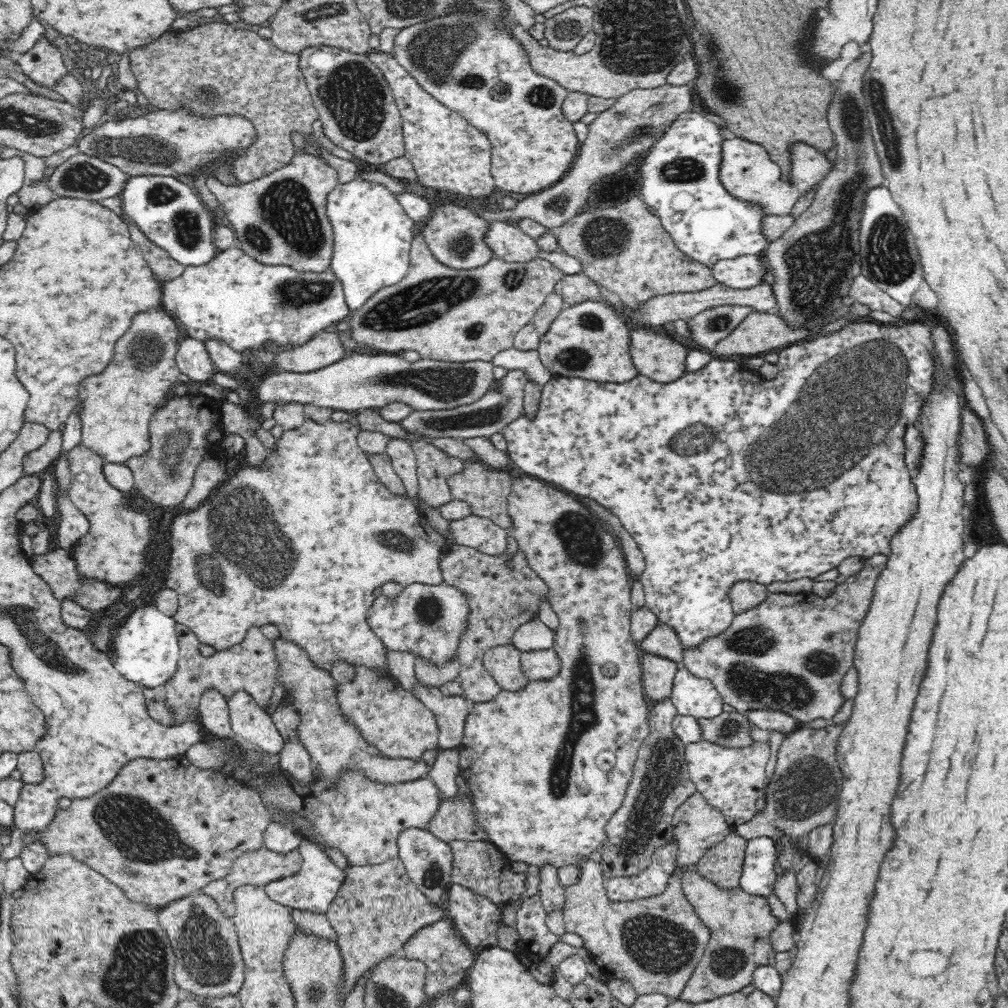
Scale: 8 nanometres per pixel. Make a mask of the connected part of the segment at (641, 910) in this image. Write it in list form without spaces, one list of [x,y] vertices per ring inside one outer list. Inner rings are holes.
[[[590,857],[578,864],[579,877],[574,884],[565,887],[566,904],[563,910],[568,933],[576,933],[584,941],[583,952],[589,960],[602,969],[611,979],[626,980],[639,995],[662,993],[678,999],[710,942],[710,929],[700,920],[681,887],[681,869],[672,872],[666,890],[659,896],[630,901],[612,902],[607,896],[601,866]]]

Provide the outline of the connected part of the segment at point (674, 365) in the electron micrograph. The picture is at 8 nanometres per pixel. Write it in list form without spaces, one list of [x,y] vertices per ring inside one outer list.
[[[645,326],[629,333],[629,351],[639,374],[669,383],[688,371],[685,367],[688,349],[670,335]]]

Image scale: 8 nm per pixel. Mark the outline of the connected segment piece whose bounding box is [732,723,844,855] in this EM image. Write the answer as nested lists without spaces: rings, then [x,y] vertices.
[[[829,723],[822,729],[801,728],[784,736],[778,748],[775,771],[765,788],[764,810],[732,829],[746,840],[758,836],[772,838],[780,855],[780,832],[794,841],[794,846],[802,845],[811,830],[833,822],[843,785],[837,760],[837,742],[843,728],[844,724]]]

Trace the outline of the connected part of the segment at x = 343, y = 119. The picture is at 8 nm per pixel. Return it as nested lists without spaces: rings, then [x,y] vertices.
[[[320,45],[307,46],[298,55],[300,71],[306,79],[313,105],[319,114],[318,121],[322,123],[326,137],[336,146],[352,153],[358,160],[370,164],[385,165],[394,158],[405,156],[403,122],[392,89],[382,71],[367,57],[367,54],[356,54],[338,47]]]

